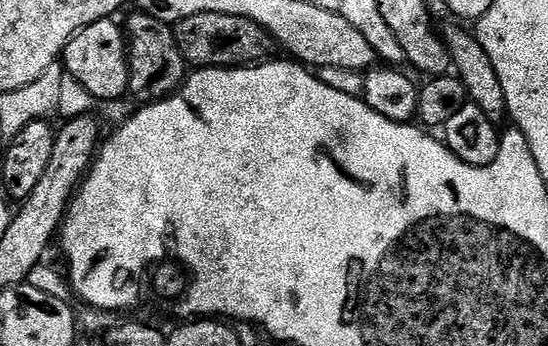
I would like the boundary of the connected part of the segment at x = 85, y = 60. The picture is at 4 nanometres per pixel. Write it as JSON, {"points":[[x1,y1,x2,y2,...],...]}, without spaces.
{"points":[[108,19,85,27,63,49,61,61,70,80,72,77,89,96,99,101,115,101,118,97,126,98,129,93,129,42,124,26,117,22]]}

